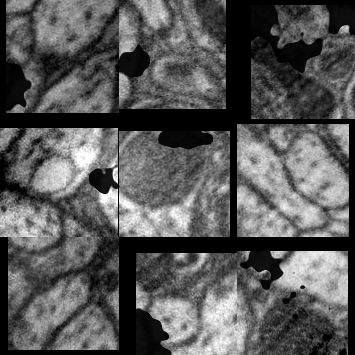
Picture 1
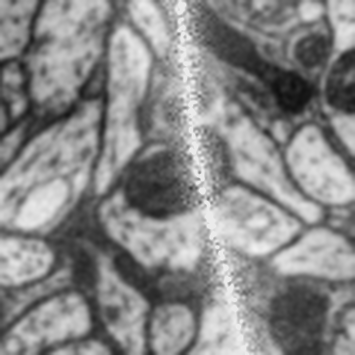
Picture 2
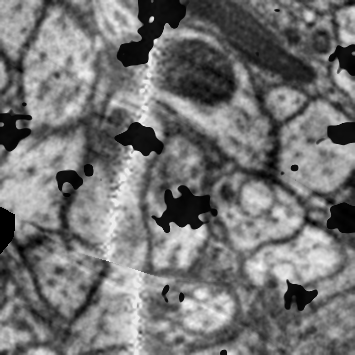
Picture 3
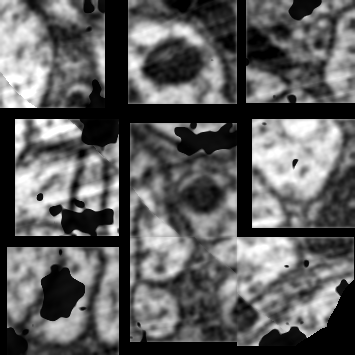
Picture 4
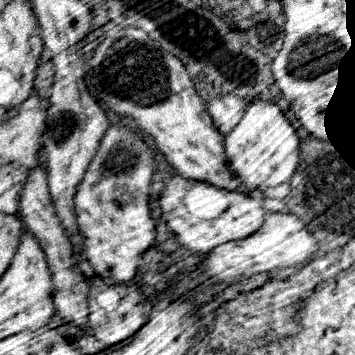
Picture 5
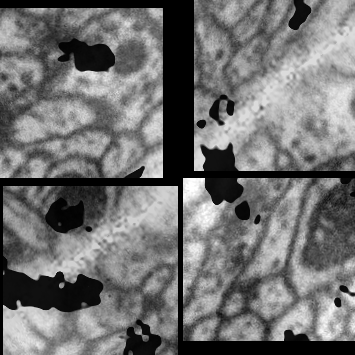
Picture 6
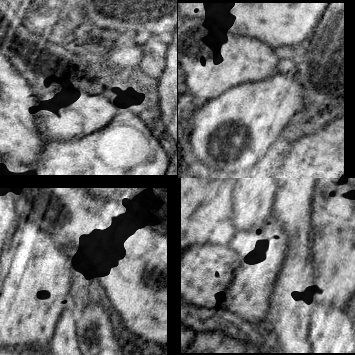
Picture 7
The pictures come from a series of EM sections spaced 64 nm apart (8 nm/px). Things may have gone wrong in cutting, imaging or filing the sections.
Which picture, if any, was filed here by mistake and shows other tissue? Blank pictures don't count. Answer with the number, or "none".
6

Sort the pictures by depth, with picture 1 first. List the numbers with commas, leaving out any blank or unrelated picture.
1, 2, 5, 3, 4, 7

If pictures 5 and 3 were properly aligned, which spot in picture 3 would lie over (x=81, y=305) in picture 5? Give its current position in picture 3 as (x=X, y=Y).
(x=172, y=301)

